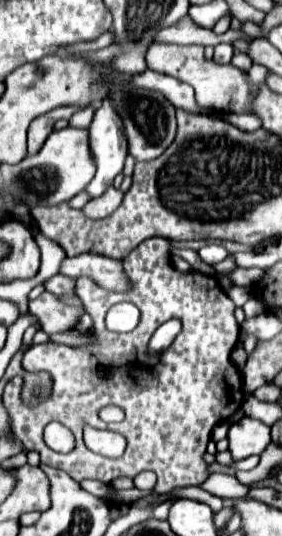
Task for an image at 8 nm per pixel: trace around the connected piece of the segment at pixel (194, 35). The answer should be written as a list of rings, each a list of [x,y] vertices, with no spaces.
[[[188,16],[182,24],[176,24],[174,28],[162,28],[152,44],[202,44],[202,46],[216,46],[220,43],[230,43],[238,39],[244,39],[245,34],[241,30],[229,29],[222,35],[216,35],[212,30],[198,28]]]

